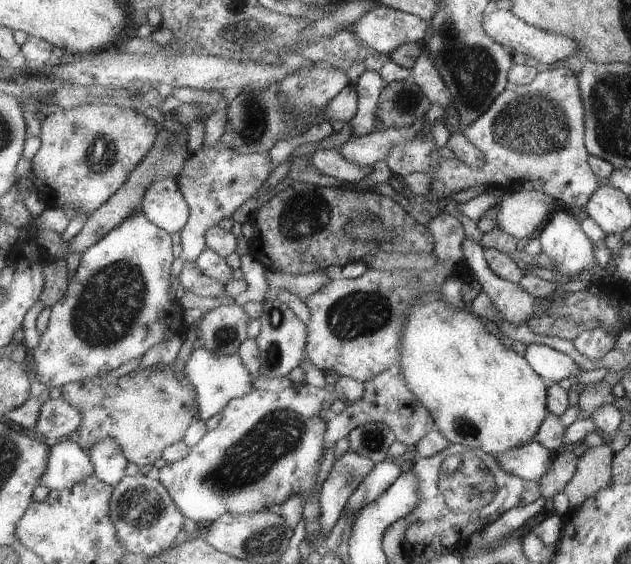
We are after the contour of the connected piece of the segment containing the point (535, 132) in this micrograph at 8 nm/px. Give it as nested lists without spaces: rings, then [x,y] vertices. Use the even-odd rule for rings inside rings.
[[[542,67],[534,83],[523,86],[509,86],[501,93],[494,103],[486,110],[486,113],[474,121],[463,132],[468,139],[484,153],[486,157],[486,167],[474,169],[464,165],[462,160],[444,159],[444,161],[434,161],[432,153],[436,149],[436,142],[428,135],[418,135],[406,143],[394,145],[388,153],[385,162],[392,174],[405,177],[414,172],[426,173],[431,177],[432,193],[438,197],[446,197],[450,200],[450,195],[460,193],[470,187],[478,185],[488,185],[505,192],[517,192],[520,190],[541,191],[547,193],[565,203],[565,207],[586,207],[596,191],[600,189],[600,178],[588,163],[591,155],[586,147],[586,127],[585,127],[585,103],[582,99],[580,83],[577,75],[572,69],[562,67],[548,68]]]

